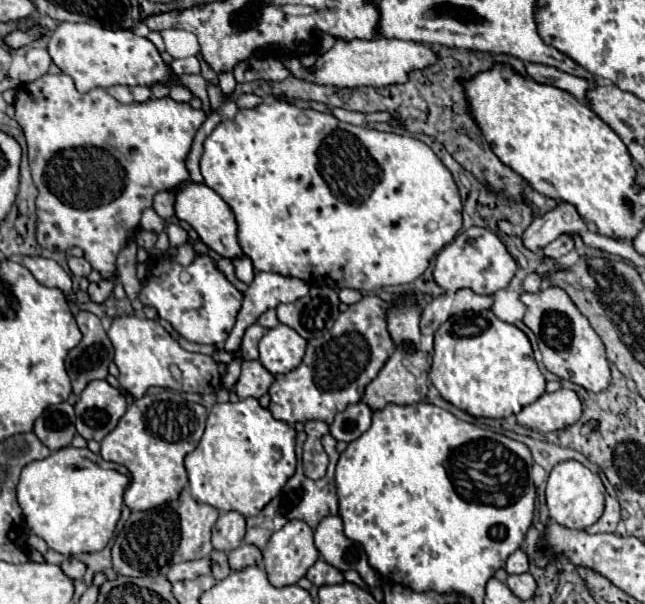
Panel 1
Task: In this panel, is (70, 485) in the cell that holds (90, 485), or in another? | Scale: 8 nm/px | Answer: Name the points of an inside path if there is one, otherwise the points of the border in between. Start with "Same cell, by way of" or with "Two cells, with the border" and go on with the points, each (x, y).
Same cell, by way of (80, 485)

